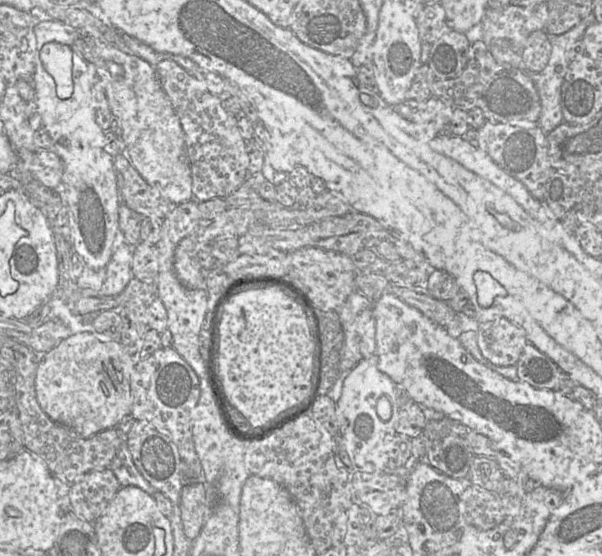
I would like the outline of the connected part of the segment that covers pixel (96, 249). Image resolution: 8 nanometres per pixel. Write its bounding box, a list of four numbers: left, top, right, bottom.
[32,20,119,270]

